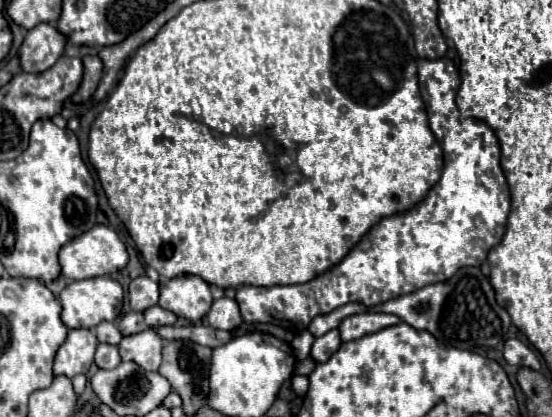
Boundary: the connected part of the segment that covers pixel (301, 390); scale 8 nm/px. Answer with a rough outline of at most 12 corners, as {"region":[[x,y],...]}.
{"region":[[294,374],[290,390],[296,396],[308,392],[308,378]]}

